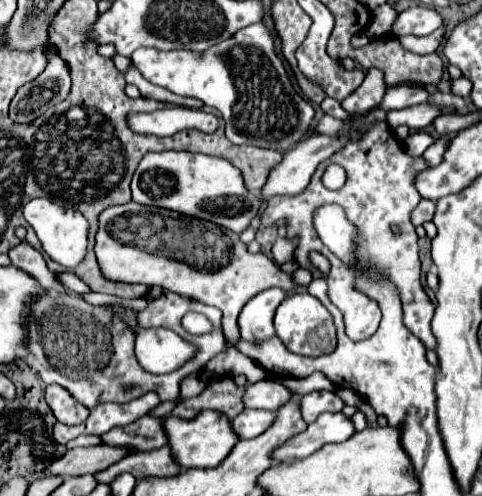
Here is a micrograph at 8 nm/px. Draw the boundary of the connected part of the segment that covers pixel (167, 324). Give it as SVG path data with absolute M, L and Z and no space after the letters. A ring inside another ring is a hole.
M164 292L156 300L152 300L140 314L140 326L142 328L172 328L176 334L180 334L184 340L198 346L198 354L194 360L184 364L182 368L170 372L170 374L150 374L140 368L136 356L134 356L134 334L126 328L114 328L112 326L126 326L122 320L118 320L108 308L104 306L90 306L76 294L46 294L30 304L28 316L28 366L34 368L40 378L46 384L60 384L66 388L80 404L86 408L94 408L100 402L118 402L124 404L128 400L140 398L146 392L156 392L160 402L178 402L180 400L180 382L196 372L202 372L206 364L212 360L214 354L218 354L224 348L224 336L222 336L222 312L218 308L212 308L208 304L200 304L194 300L178 298L178 294ZM186 312L200 312L206 314L206 318L212 322L212 332L208 334L188 334L182 328L182 316ZM134 384L138 392L122 392L122 386Z

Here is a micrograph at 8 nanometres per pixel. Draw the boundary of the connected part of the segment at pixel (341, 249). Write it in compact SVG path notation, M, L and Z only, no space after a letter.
M324 204L316 208L314 228L324 244L342 260L352 260L352 238L356 228L346 220L344 210L338 204Z

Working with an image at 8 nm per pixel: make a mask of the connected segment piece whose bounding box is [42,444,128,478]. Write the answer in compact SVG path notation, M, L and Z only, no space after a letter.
M90 446L90 448L72 448L68 450L62 458L56 460L56 464L48 466L48 470L44 470L44 476L84 476L84 474L96 474L104 468L108 468L110 464L118 462L120 458L124 458L128 454L128 450L124 452L124 448L112 448L112 446Z

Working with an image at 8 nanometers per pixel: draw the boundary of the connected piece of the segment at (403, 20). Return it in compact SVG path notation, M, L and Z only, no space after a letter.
M412 6L398 14L392 24L394 34L414 34L414 36L428 36L442 26L442 16L434 8L426 6Z

